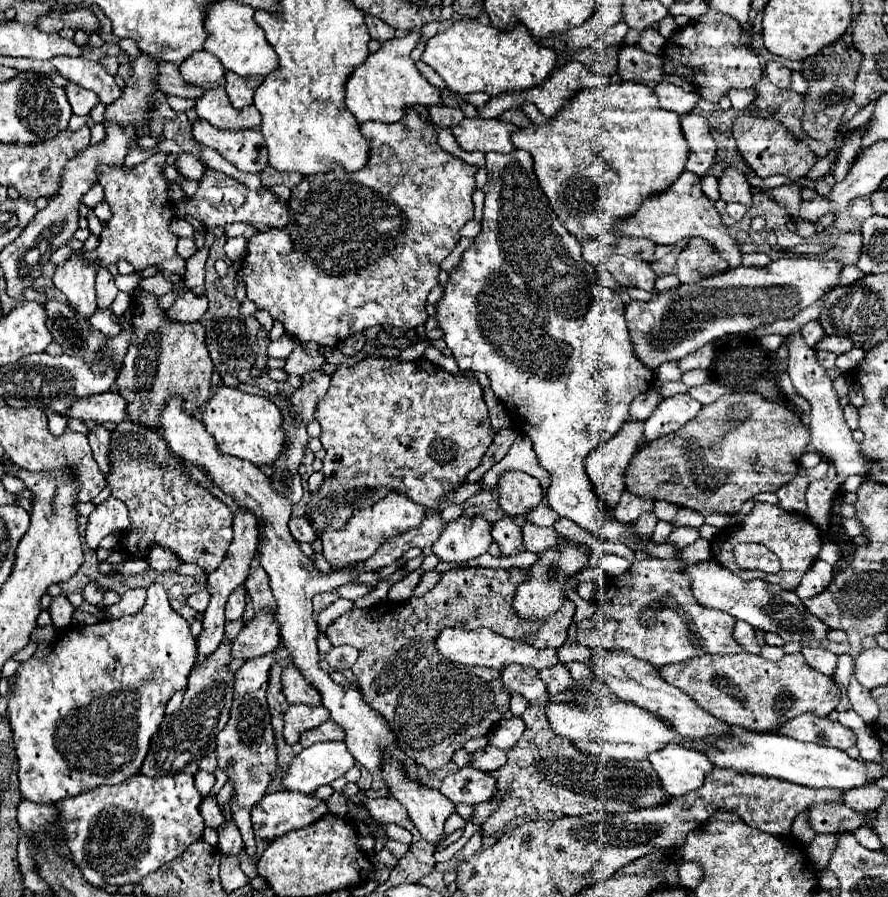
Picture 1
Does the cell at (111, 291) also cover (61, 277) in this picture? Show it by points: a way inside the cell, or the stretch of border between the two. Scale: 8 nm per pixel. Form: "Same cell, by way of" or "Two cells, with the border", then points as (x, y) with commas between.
Two cells, with the border (98, 310), (98, 305), (96, 302), (96, 291), (94, 290), (94, 286), (97, 271), (100, 268)

